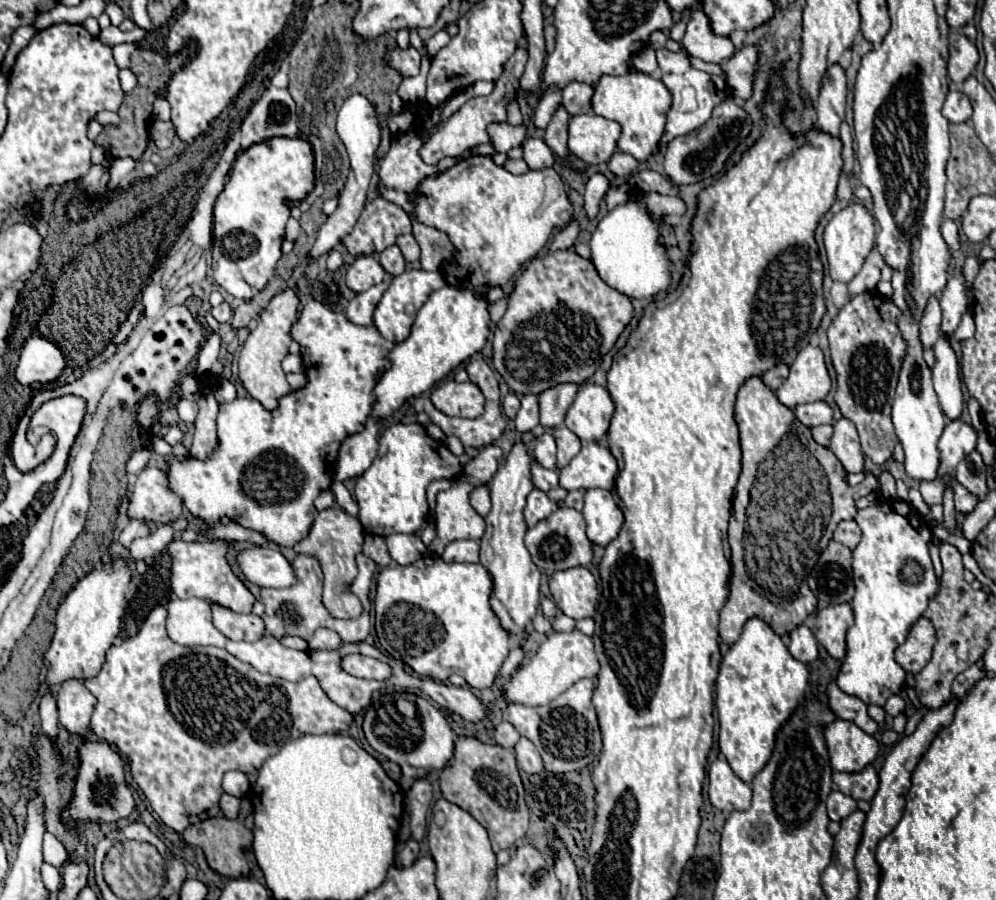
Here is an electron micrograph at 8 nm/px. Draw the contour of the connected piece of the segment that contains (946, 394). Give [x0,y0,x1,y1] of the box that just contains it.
[932,333,962,419]

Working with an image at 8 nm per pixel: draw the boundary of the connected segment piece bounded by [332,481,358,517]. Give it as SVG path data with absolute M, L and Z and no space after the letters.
M334 481L334 483L332 483L332 493L336 495L336 503L338 503L348 515L352 515L352 517L358 515L358 503L352 499L352 495L348 493L348 489L346 489L342 483Z

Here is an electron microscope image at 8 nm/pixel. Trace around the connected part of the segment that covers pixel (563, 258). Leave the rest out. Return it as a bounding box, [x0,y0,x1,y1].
[492,249,634,395]

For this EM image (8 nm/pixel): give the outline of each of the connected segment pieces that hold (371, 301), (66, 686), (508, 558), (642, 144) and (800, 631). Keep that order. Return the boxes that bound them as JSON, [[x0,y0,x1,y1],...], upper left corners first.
[[346,281,388,325],[56,679,96,737],[480,441,540,635],[592,73,672,163],[788,625,818,663]]

